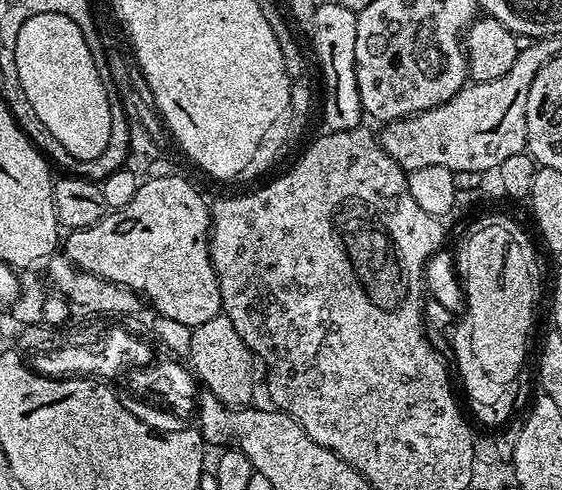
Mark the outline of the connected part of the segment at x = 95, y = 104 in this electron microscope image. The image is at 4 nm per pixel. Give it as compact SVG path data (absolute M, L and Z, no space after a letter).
M33 17L33 21L29 21L29 25L25 25L25 29L21 29L21 41L17 41L17 65L21 65L21 81L25 81L26 91L29 93L27 99L33 100L37 114L45 120L45 125L49 125L49 129L60 144L65 144L65 149L71 154L74 161L86 161L87 159L95 159L97 153L103 151L107 138L111 135L111 119L115 115L115 109L105 109L105 93L101 93L101 85L97 85L97 77L100 73L93 73L94 67L99 61L89 61L89 53L85 53L85 41L81 41L81 33L77 33L77 29L73 29L73 25L69 25L69 21L65 21L65 17Z

